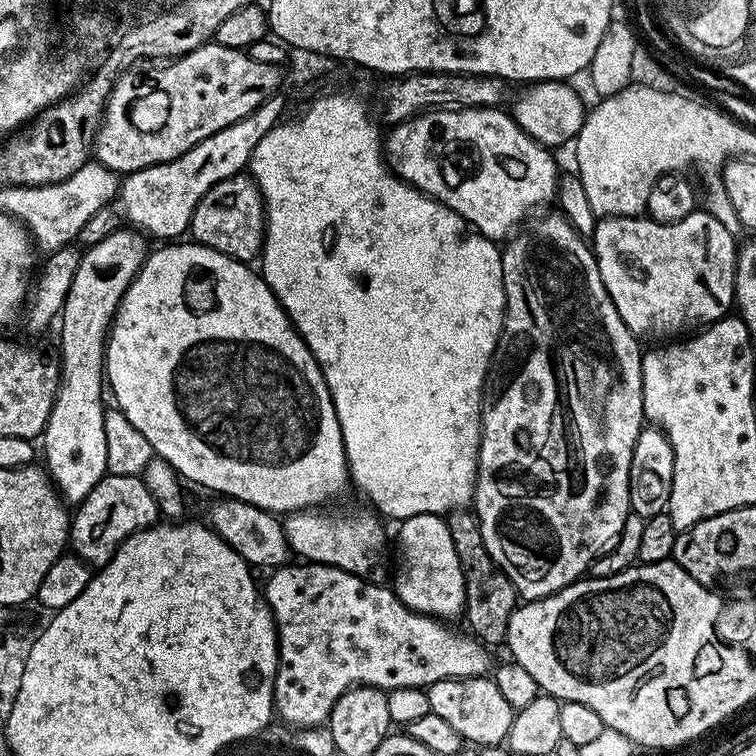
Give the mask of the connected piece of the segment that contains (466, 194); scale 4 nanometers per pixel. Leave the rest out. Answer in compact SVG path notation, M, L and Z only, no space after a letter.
M437 108L421 112L395 125L382 144L385 161L395 176L456 212L486 239L497 242L503 241L531 208L538 207L543 200L551 201L558 187L556 160L552 157L555 155L524 132L507 111L500 111L504 110Z

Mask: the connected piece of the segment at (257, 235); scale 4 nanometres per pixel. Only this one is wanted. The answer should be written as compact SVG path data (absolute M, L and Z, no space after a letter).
M241 174L215 184L194 210L190 236L195 243L218 250L231 260L255 261L264 247L264 196L256 181Z

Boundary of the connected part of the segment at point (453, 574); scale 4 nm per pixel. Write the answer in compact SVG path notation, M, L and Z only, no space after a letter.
M418 514L401 521L398 528L401 571L396 576L396 597L412 612L451 620L463 613L465 580L447 521L439 514Z

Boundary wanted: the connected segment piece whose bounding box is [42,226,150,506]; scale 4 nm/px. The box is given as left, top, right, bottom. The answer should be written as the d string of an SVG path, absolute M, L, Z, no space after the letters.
M121 226L97 244L85 247L78 271L74 273L74 282L70 282L70 294L66 294L64 309L58 317L60 388L44 427L42 464L57 493L72 506L82 503L86 494L90 494L107 473L103 421L106 411L106 341L126 290L148 259L150 245L147 242L135 227Z

